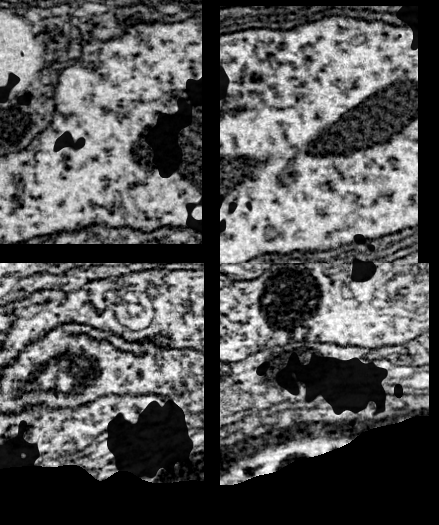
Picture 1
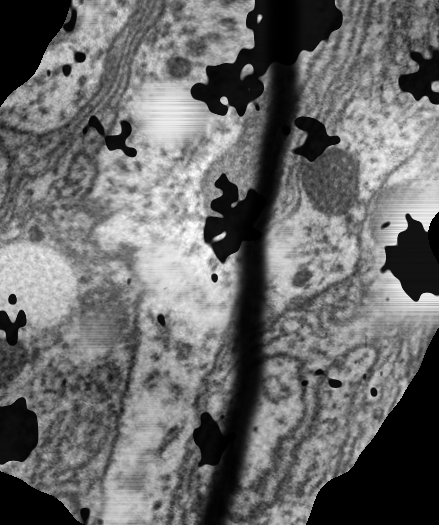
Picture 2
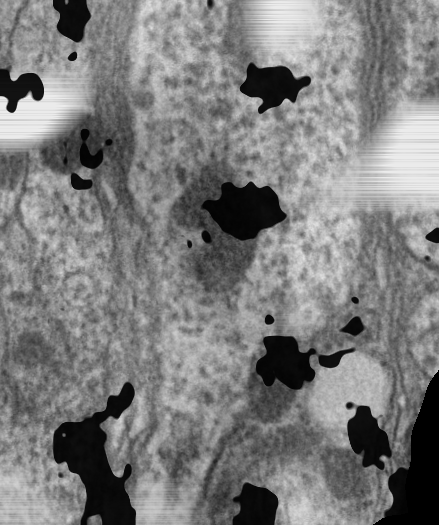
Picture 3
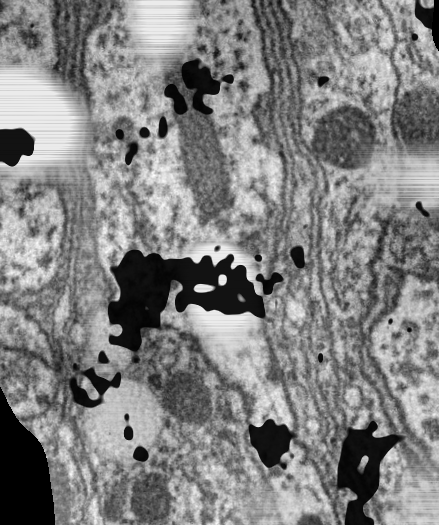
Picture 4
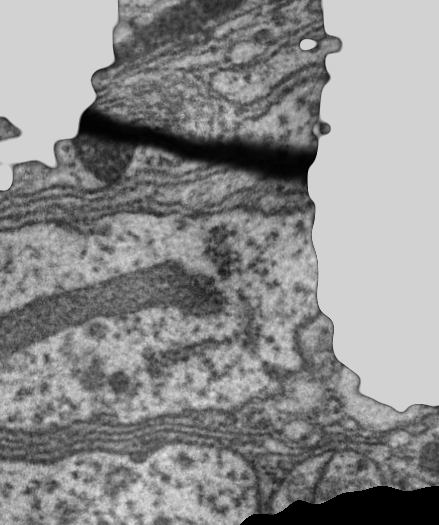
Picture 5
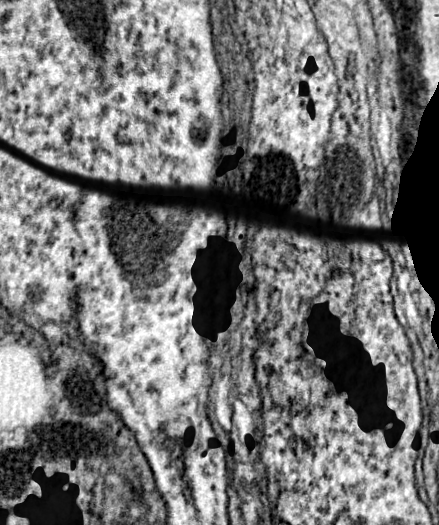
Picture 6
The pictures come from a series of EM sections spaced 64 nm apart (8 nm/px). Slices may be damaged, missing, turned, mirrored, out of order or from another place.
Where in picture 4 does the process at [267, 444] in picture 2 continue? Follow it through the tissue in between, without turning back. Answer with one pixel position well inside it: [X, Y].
[430, 366]

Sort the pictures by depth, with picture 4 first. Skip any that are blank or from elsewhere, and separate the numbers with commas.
4, 5, 2, 1, 3, 6

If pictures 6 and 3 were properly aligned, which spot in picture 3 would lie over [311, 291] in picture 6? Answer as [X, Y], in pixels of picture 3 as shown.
[51, 317]

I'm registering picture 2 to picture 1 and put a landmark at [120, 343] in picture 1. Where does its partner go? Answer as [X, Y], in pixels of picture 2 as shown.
[272, 343]

